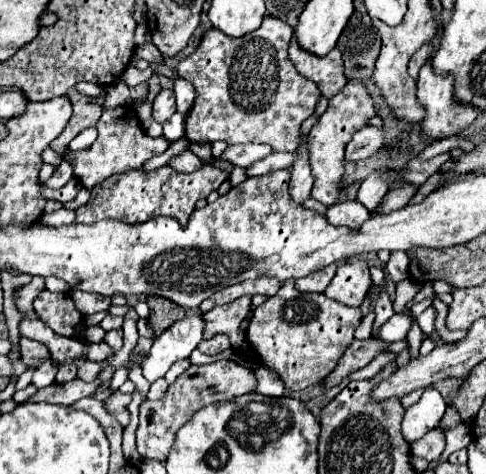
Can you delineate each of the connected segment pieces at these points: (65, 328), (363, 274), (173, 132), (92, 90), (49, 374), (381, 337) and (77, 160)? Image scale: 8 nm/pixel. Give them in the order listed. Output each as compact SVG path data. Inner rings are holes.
M42 291L34 299L34 311L54 333L62 337L78 339L78 327L82 325L84 317L74 307L74 301L68 293L50 293Z
M346 261L338 267L324 295L348 307L360 307L372 287L370 271L364 261Z
M174 113L174 117L164 123L164 137L168 141L176 141L182 135L184 135L184 119L182 119L182 113Z
M85 81L77 83L76 89L81 94L91 97L99 97L105 93L103 87Z
M48 359L48 361L44 361L44 363L34 371L34 375L32 375L32 385L34 385L36 389L42 389L42 387L46 387L46 385L50 385L50 383L54 381L56 373L58 373L58 363L52 361L52 359Z
M404 313L404 315L392 315L380 329L378 329L378 335L376 339L378 341L384 341L384 343L392 343L392 341L402 341L408 331L410 331L410 315Z
M122 105L122 107L108 109L102 113L102 117L98 121L98 137L88 149L66 153L66 157L74 169L74 179L78 179L78 183L84 189L94 189L106 177L112 177L116 173L124 173L130 169L140 169L144 161L148 161L150 157L154 157L158 153L164 153L168 149L168 145L170 143L164 137L158 137L158 139L148 137L140 127L136 111L128 105Z

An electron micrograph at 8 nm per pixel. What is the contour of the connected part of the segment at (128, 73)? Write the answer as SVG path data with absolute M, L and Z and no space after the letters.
M150 63L150 67L148 67L148 69L144 69L144 71L138 71L138 69L126 69L126 71L124 71L124 75L122 75L122 79L126 81L126 85L128 85L128 87L132 87L132 85L138 85L138 83L148 81L152 73L154 73L154 65Z

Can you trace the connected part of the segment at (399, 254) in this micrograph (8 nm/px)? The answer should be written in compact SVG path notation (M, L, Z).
M396 251L392 253L390 261L386 263L386 273L390 275L390 279L394 283L402 281L408 277L408 255L404 251Z

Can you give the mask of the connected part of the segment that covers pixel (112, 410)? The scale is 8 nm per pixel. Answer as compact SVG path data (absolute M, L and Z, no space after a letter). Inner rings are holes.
M114 391L110 397L104 399L104 405L106 405L106 411L122 425L126 427L128 421L130 421L130 413L128 413L128 403L130 403L132 395L126 395L126 393L120 393L120 391Z

